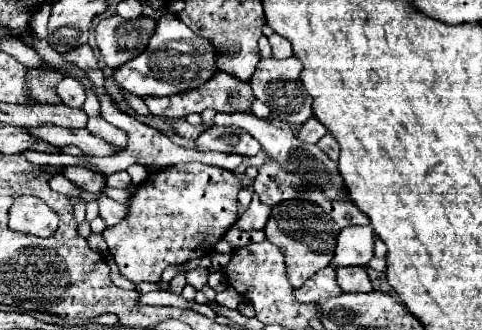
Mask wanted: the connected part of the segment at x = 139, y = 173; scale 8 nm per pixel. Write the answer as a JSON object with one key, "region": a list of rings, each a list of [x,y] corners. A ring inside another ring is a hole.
{"region":[[[134,164],[127,169],[128,174],[131,176],[132,183],[139,185],[145,182],[149,176],[149,172],[146,167],[140,164]]]}

